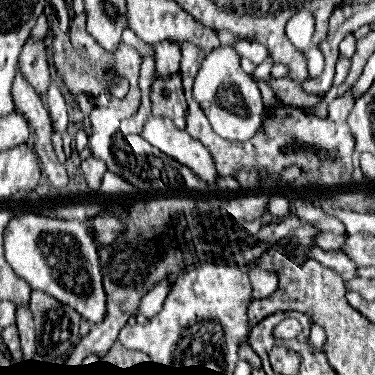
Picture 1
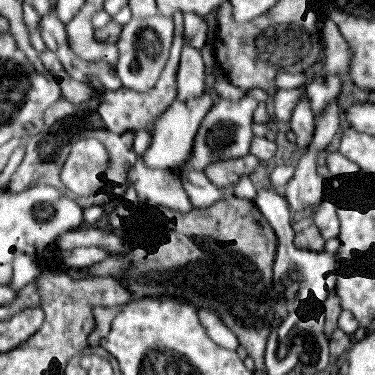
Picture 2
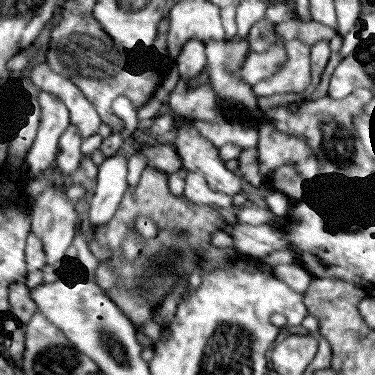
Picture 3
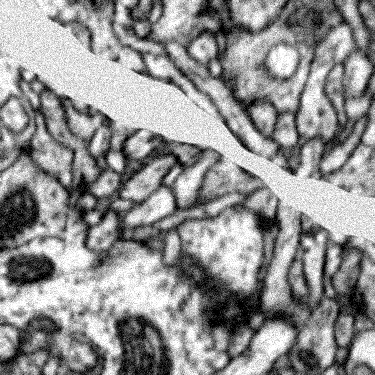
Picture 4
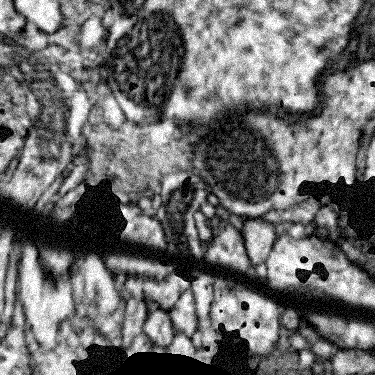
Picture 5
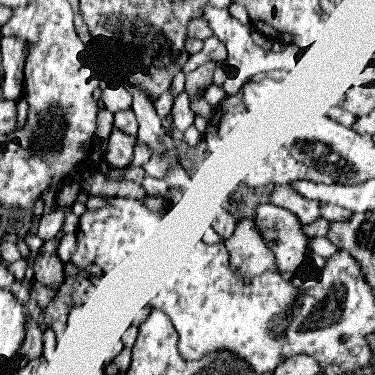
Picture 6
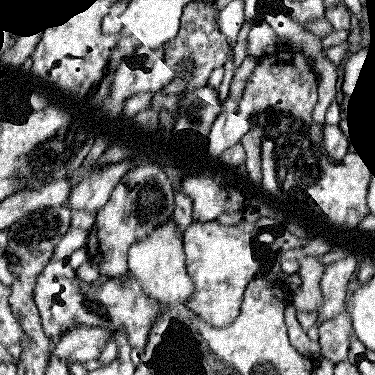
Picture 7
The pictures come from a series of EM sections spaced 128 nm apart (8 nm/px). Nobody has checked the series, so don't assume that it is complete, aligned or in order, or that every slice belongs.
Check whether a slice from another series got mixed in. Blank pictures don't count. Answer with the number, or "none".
5

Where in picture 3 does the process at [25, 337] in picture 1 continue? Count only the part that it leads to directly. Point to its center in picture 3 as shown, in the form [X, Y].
[20, 302]

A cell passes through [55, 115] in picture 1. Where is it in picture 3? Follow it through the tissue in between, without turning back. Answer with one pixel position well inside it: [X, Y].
[68, 146]

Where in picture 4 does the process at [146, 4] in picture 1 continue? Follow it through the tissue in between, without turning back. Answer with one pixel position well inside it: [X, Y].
[183, 19]

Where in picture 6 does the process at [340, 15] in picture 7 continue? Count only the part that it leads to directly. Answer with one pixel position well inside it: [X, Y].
[0, 15]

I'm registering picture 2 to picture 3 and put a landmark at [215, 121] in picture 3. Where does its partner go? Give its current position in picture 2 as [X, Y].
[155, 110]

